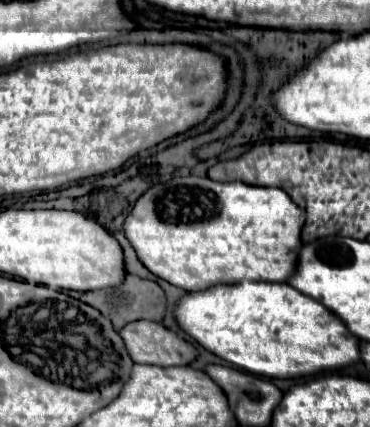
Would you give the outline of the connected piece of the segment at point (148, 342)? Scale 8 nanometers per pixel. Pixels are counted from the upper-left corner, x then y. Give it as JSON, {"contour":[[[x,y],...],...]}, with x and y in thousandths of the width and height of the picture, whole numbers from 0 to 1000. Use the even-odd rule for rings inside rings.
{"contour":[[[359,752],[322,775],[349,836],[365,850],[462,859],[511,855],[527,841],[527,817],[484,785],[451,775],[419,752]]]}

